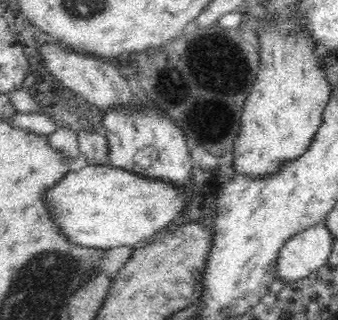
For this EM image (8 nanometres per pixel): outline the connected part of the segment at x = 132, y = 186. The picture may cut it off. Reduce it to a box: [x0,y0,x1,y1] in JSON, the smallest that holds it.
[45,163,191,249]

